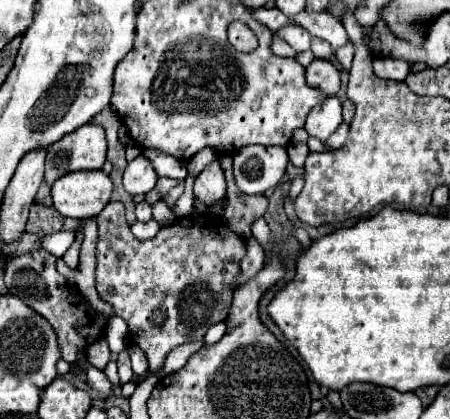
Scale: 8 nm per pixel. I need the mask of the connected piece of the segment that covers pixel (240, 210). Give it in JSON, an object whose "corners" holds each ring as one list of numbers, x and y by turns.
{"corners":[[232,153,220,155,222,169,228,181,228,195,226,195,226,223,228,227,238,233,240,237,250,237,250,225,256,217,262,217,268,209,268,199,264,195,246,195,242,193,232,175]]}

